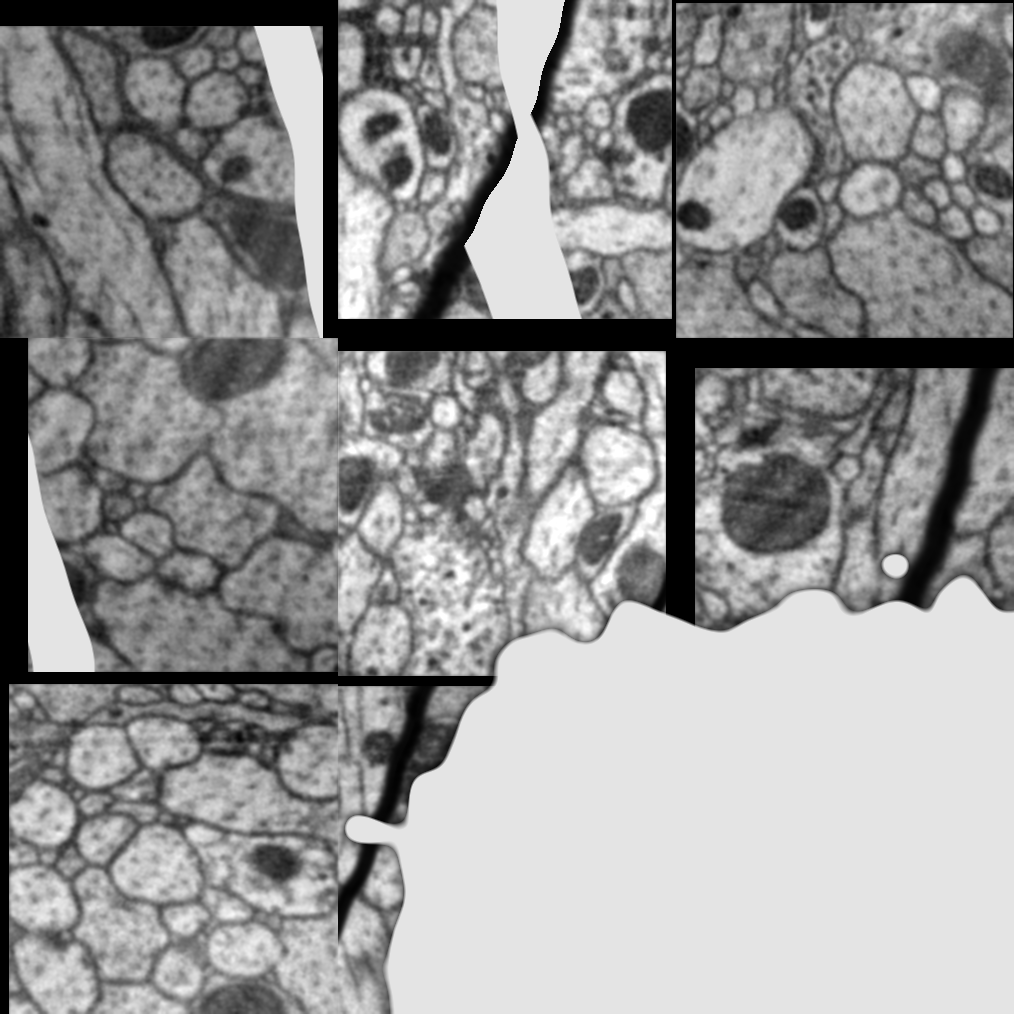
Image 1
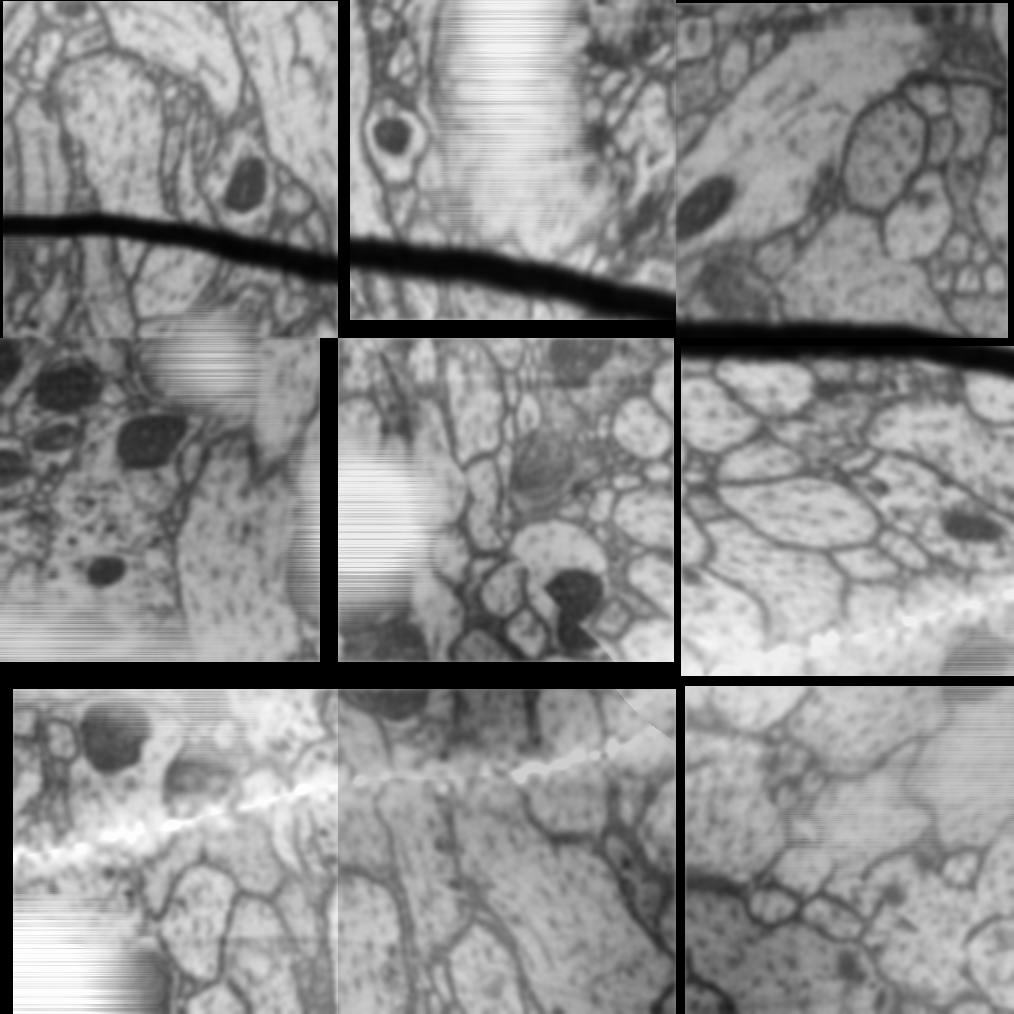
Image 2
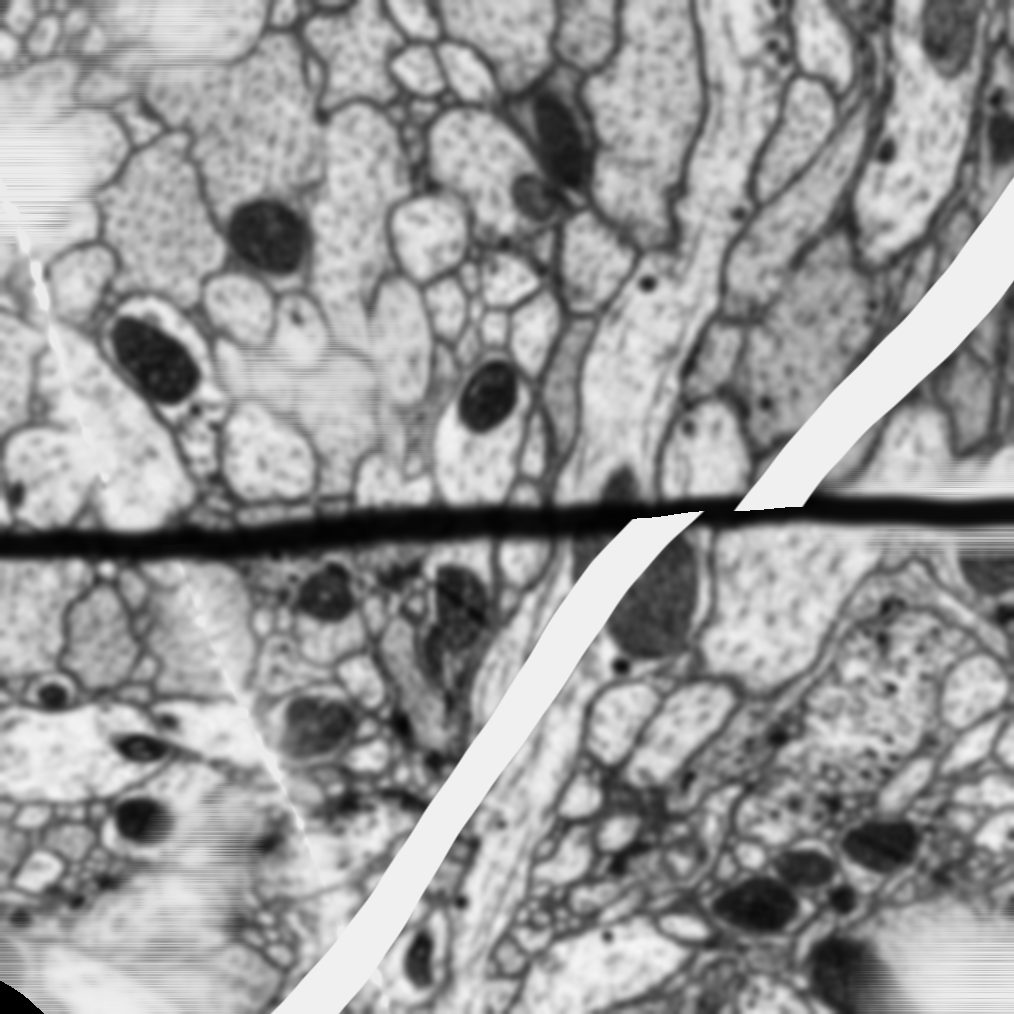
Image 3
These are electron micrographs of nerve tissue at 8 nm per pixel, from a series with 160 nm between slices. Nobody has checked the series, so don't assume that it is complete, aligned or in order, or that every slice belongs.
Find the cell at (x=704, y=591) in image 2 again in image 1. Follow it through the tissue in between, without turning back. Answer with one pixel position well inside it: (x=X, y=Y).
(x=54, y=344)

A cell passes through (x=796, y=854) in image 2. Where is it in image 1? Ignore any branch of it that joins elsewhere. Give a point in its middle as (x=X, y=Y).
(x=148, y=531)

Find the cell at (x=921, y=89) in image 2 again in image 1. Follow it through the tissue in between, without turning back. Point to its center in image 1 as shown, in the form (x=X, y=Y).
(x=926, y=93)

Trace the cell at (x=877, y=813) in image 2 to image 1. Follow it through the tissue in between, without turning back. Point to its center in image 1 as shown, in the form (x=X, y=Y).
(x=211, y=520)

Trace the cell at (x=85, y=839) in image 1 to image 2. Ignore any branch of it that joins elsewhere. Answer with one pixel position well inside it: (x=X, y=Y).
(x=769, y=459)

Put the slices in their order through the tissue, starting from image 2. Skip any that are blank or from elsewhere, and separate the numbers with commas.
2, 3, 1

